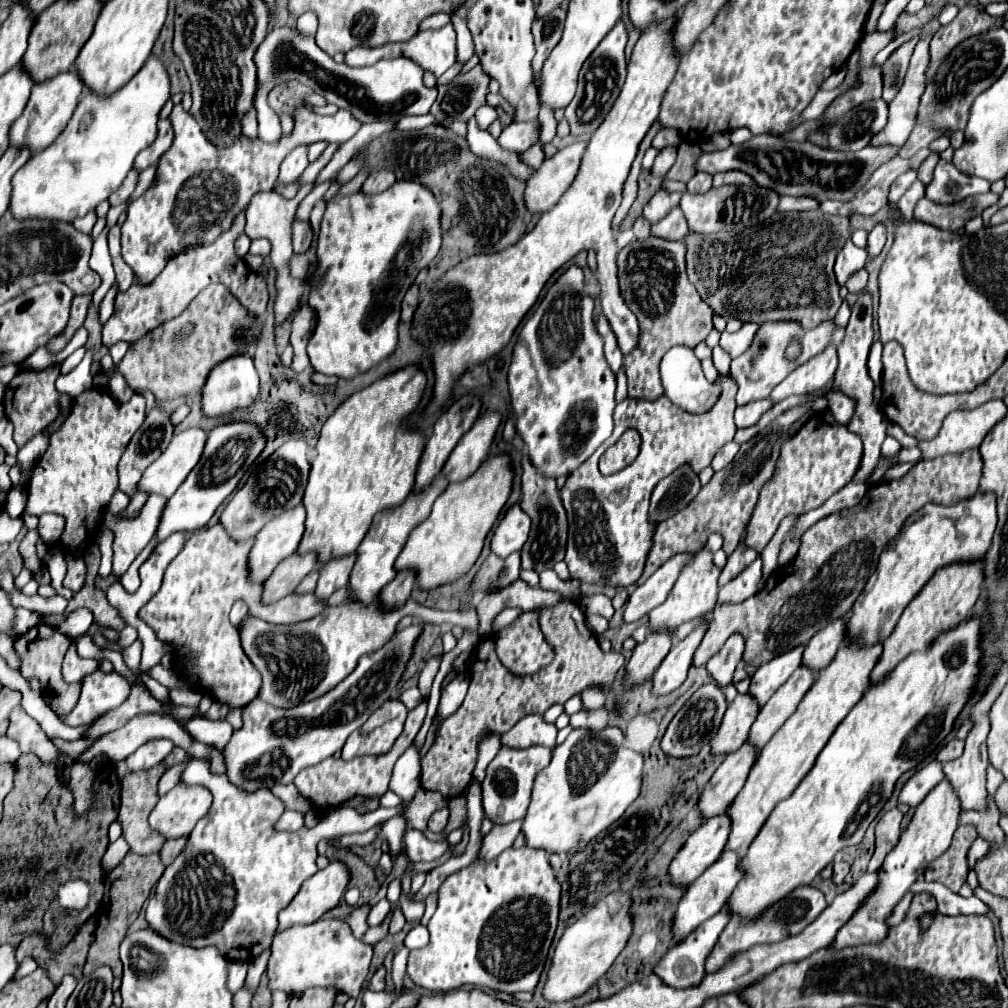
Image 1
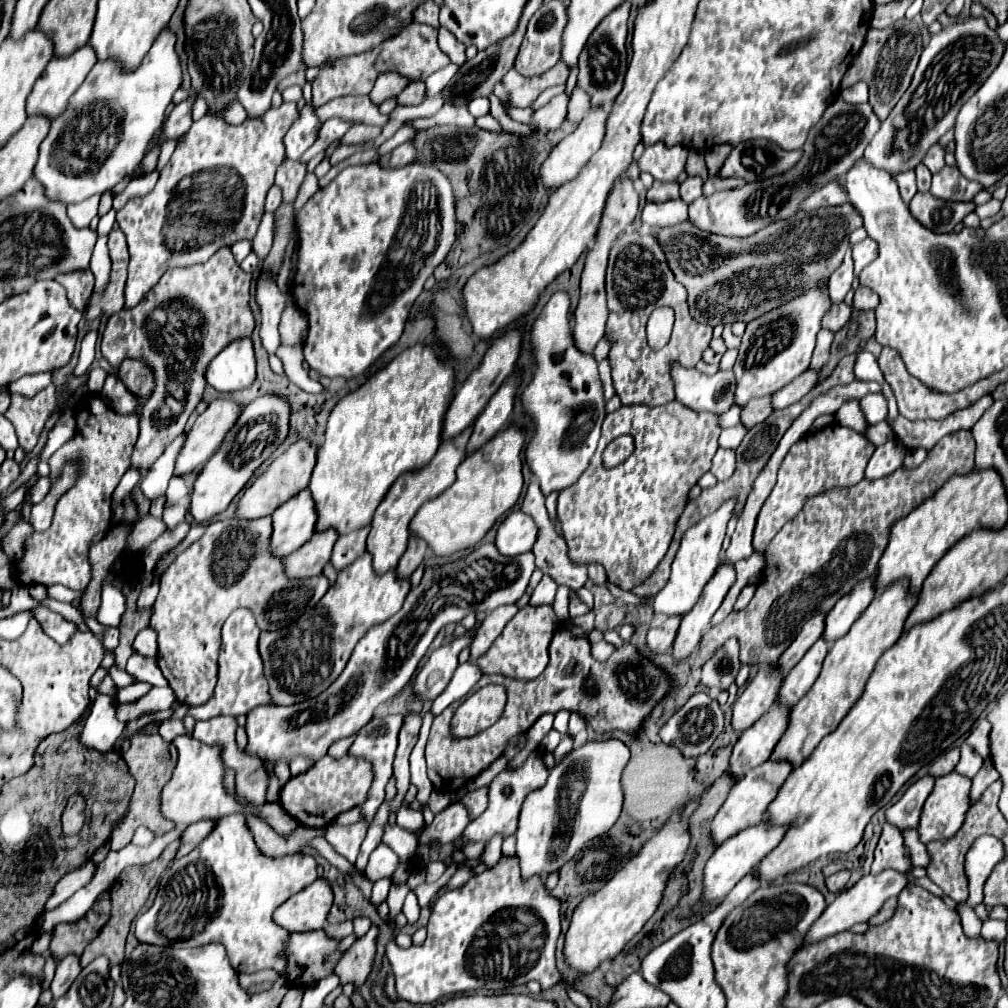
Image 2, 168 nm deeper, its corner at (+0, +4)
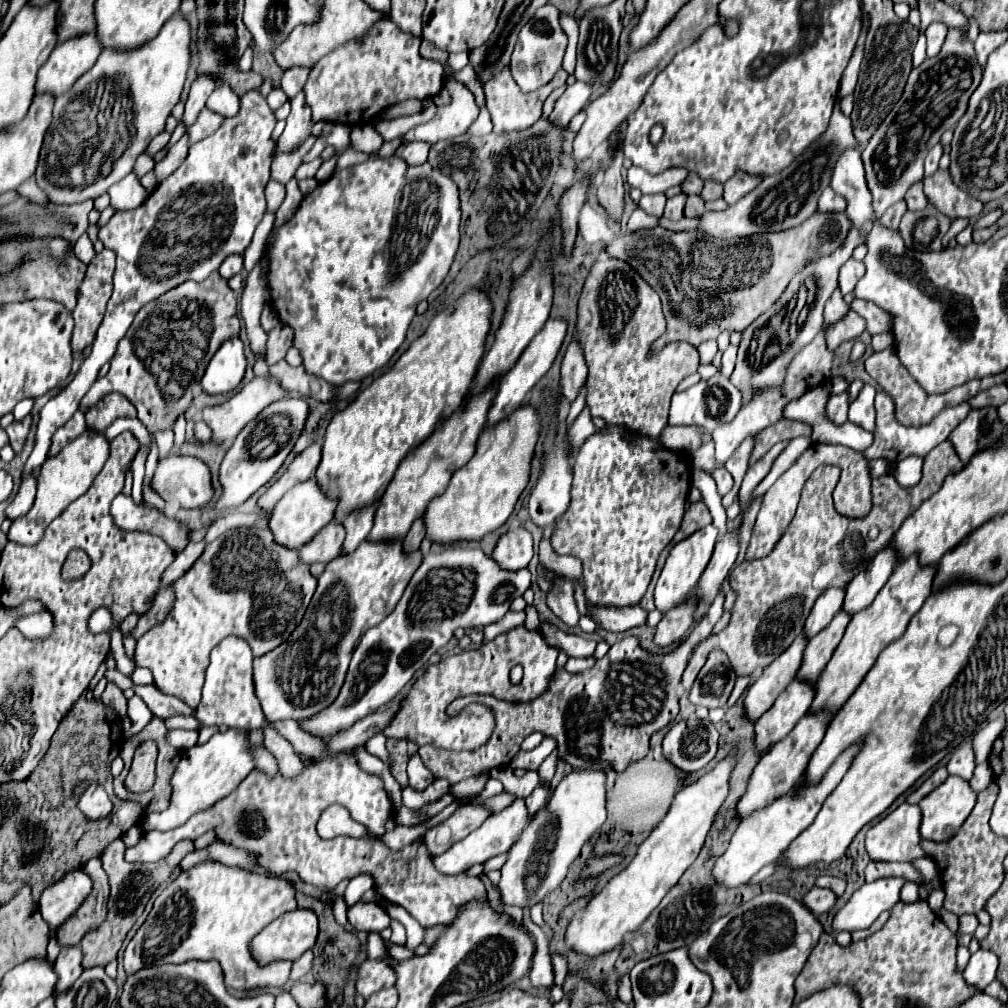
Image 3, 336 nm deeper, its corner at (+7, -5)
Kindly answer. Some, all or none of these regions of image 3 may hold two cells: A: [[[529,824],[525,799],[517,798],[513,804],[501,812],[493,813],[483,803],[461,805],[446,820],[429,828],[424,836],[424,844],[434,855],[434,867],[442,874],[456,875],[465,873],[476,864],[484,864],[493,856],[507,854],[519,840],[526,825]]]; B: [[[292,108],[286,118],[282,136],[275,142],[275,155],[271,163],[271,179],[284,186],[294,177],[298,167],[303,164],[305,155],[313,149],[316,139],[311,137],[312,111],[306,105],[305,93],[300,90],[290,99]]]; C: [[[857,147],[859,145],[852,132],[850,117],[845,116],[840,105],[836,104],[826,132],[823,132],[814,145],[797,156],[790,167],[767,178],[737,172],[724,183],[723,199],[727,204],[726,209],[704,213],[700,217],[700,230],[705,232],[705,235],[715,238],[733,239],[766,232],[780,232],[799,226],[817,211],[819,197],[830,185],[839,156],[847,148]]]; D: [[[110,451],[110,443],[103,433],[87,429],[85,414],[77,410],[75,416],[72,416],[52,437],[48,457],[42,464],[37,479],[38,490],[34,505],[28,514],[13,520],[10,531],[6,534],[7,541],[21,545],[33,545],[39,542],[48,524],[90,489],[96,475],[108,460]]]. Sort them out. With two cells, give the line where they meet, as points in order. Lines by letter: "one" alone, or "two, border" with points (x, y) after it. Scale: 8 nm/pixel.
A: two, border (492, 812), (468, 835), (453, 843), (435, 857)
B: two, border (310, 137), (291, 151), (275, 153)
C: two, border (761, 178), (757, 185), (737, 202), (727, 206)
D: two, border (87, 429), (74, 439), (71, 439), (54, 455), (48, 457)

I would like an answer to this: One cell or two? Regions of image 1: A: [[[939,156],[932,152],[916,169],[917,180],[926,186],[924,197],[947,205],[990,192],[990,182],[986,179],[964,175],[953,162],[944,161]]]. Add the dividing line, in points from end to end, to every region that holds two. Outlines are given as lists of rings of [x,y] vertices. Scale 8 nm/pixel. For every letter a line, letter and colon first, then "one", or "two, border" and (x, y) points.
A: two, border (939, 157), (933, 172), (928, 186)

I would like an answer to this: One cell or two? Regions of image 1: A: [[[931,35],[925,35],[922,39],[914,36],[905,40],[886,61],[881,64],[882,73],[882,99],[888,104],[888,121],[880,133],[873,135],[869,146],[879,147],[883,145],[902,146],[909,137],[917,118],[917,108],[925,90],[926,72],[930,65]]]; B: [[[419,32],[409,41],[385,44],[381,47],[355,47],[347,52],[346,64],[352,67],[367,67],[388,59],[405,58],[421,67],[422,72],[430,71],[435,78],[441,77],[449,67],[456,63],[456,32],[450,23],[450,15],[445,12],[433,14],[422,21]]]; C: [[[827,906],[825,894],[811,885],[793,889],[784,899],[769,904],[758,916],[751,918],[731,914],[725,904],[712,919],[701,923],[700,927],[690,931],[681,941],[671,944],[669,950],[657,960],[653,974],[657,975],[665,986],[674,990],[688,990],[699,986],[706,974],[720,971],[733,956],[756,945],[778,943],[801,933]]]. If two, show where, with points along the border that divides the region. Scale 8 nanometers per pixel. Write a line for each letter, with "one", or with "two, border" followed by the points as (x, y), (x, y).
A: two, border (920, 39), (913, 47), (903, 81), (896, 94), (887, 103)
B: two, border (449, 23), (436, 29), (419, 30)
C: two, border (732, 914), (705, 960), (706, 973)

